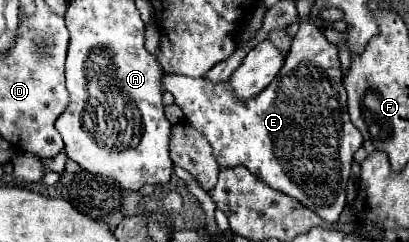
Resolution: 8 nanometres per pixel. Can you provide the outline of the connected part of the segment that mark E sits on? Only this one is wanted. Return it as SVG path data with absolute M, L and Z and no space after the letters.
M299 16L299 32L293 38L289 60L285 60L277 78L255 98L241 100L227 82L209 82L205 78L189 78L165 74L163 88L175 96L175 104L183 110L187 122L203 132L213 146L213 154L221 168L243 164L253 176L269 184L273 190L299 200L305 208L317 212L325 222L337 222L345 208L345 186L353 154L363 144L361 132L351 124L347 112L347 94L341 82L341 64L337 48L309 20Z

